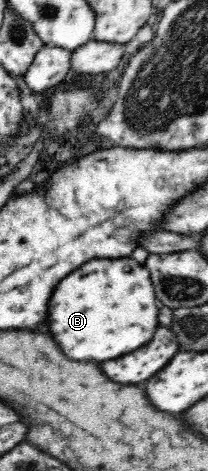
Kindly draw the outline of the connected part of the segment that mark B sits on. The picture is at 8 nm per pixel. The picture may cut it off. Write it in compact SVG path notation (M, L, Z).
M133 257L95 258L57 284L51 296L49 330L73 360L113 360L153 340L160 326L160 305L151 272L141 262Z

